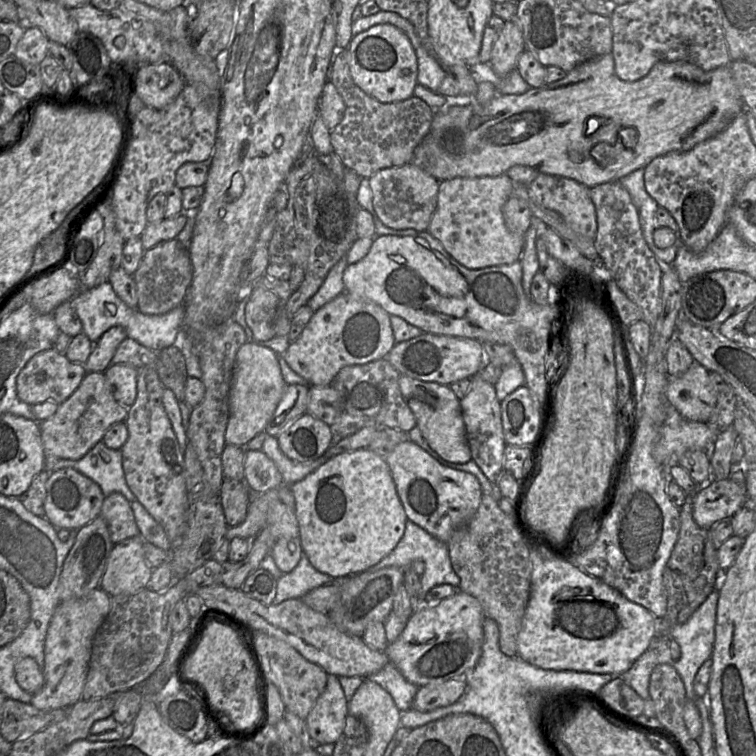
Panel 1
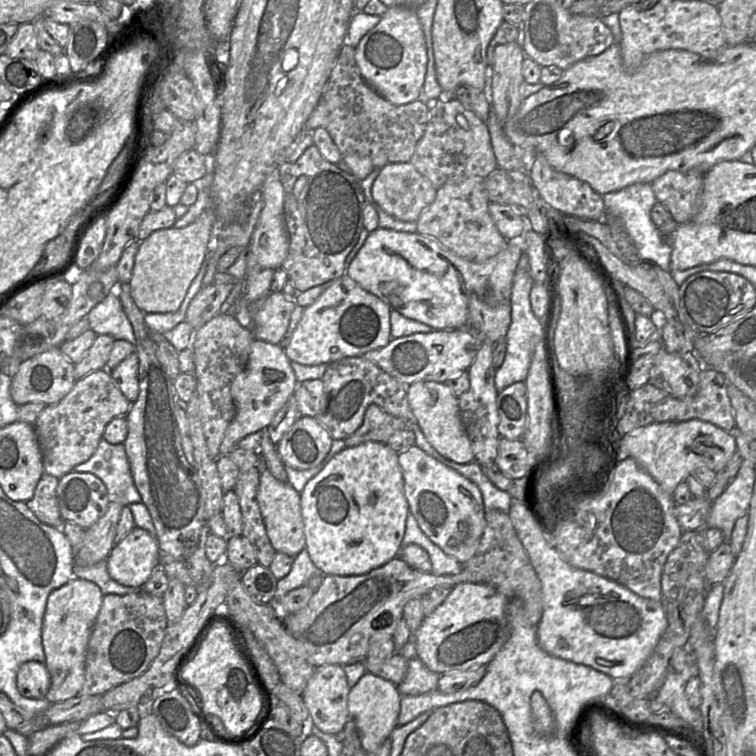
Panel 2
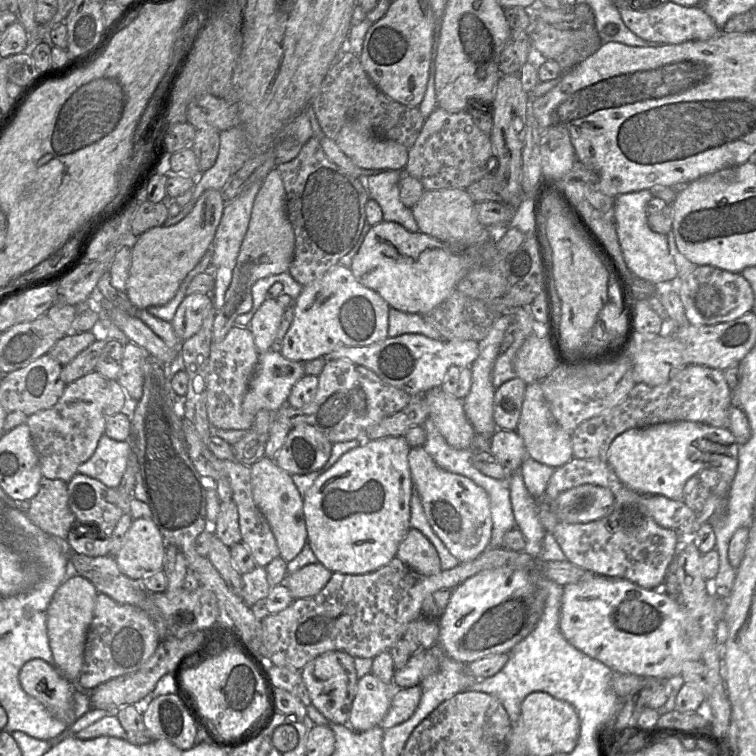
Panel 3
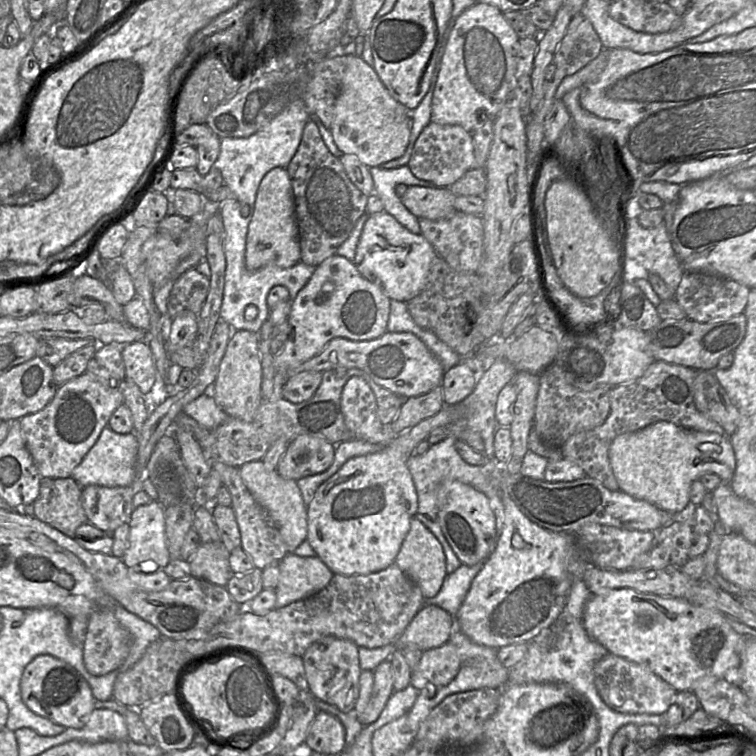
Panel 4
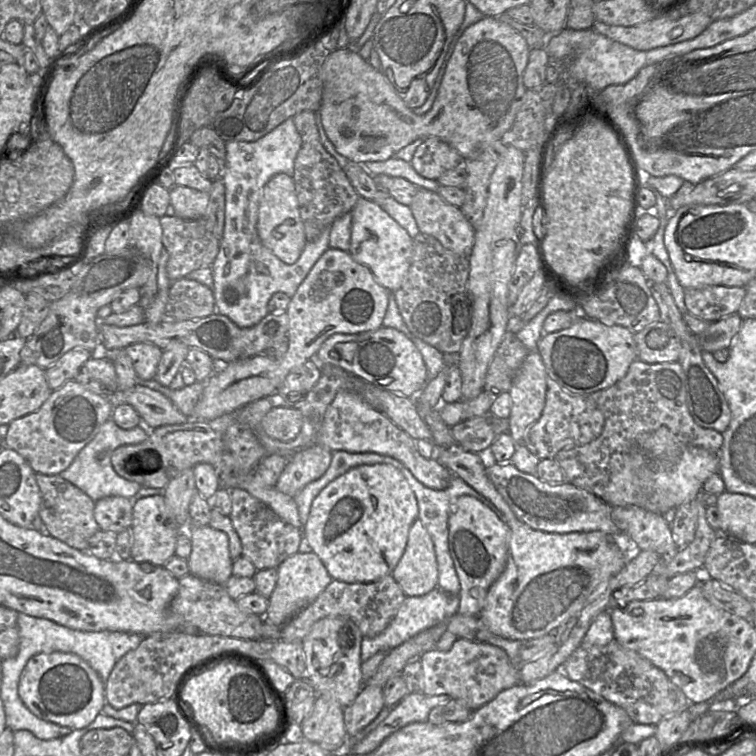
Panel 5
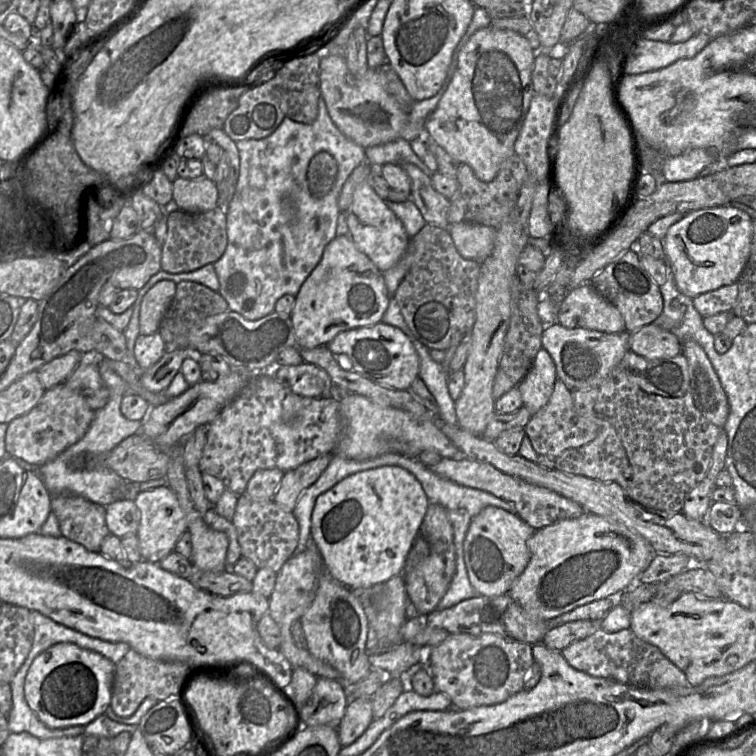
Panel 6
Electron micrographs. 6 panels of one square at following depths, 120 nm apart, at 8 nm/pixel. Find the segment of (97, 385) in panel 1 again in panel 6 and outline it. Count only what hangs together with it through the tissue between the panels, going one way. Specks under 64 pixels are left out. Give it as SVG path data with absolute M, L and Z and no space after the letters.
M61 383L46 390L32 410L7 424L5 433L7 456L40 467L80 441L88 431L94 416L95 412L89 408L86 397Z

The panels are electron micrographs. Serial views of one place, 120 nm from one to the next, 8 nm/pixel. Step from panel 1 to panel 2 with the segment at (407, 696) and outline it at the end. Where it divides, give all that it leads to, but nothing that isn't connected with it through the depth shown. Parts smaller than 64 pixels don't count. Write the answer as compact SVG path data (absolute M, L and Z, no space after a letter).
M409 659L405 678L397 689L401 695L421 695L435 690L439 678L440 675L429 670L420 659Z

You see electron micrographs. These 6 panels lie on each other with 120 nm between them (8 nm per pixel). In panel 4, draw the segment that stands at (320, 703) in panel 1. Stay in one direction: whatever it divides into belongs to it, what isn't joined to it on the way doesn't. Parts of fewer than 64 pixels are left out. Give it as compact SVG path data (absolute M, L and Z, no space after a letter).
M325 636L314 642L303 655L303 664L309 691L316 700L337 707L344 713L354 710L359 697L359 647L352 641Z

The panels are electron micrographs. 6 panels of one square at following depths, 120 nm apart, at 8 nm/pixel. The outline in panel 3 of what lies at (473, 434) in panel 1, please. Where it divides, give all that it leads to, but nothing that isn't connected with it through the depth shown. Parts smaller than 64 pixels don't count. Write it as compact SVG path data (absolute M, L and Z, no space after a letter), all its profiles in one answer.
M512 311L511 313L504 313L493 323L487 336L478 342L479 354L476 360L470 366L472 377L471 387L469 393L463 398L462 404L465 415L471 425L473 426L475 433L483 437L492 438L496 432L497 427L494 422L494 394L495 388L492 384L492 370L497 356L500 353L500 345L506 329L509 324L512 323Z

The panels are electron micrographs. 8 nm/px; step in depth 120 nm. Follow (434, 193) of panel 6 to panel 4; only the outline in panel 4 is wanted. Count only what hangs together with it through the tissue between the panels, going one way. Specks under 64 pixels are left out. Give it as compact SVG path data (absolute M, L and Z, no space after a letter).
M457 212L450 218L440 220L418 218L418 220L422 236L453 270L473 273L477 271L483 254L484 228L481 215Z

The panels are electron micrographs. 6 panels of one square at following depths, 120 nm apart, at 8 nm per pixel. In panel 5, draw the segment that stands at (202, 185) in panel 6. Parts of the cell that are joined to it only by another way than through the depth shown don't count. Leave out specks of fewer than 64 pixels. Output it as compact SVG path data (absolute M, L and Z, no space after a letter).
M178 185L169 191L170 204L176 216L186 220L198 220L206 216L210 201L209 193Z

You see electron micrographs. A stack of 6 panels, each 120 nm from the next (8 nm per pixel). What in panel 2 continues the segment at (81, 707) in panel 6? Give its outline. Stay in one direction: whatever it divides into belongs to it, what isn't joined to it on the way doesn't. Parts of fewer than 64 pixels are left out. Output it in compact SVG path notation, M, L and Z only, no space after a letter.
M31 660L19 667L17 689L22 696L43 699L49 691L50 684L50 675L44 663Z

